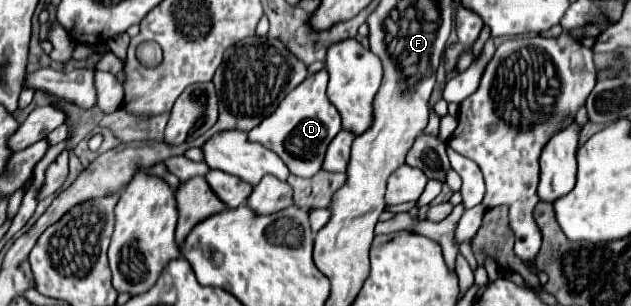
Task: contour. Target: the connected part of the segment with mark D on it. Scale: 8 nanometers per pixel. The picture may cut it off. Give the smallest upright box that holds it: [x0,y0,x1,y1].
[247,70,341,178]

